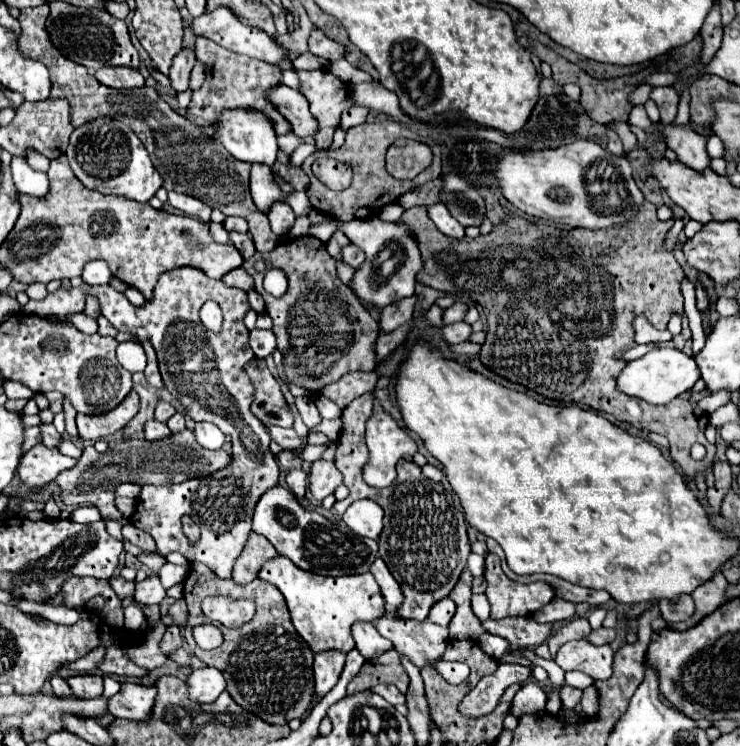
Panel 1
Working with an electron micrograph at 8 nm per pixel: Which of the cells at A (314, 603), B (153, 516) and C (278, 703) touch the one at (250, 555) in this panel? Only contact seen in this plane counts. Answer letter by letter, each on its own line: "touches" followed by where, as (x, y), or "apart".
A: touches (263, 564)
B: touches (239, 554)
C: touches (243, 583)

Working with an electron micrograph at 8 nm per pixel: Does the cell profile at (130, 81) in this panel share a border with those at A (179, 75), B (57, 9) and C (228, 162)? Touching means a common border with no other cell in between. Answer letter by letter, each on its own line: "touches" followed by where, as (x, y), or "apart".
A: apart
B: touches (116, 65)
C: touches (114, 87)

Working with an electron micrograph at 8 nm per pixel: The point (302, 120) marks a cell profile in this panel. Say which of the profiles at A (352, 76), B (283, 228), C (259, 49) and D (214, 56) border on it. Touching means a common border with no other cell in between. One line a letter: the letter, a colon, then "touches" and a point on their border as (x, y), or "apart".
A: apart
B: apart
C: apart
D: touches (279, 108)

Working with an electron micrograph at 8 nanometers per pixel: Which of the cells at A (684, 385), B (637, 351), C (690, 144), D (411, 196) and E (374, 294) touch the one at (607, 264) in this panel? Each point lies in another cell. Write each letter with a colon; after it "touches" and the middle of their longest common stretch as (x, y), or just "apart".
A: touches (639, 396)
B: touches (623, 352)
C: apart
D: touches (417, 205)
E: touches (418, 246)

